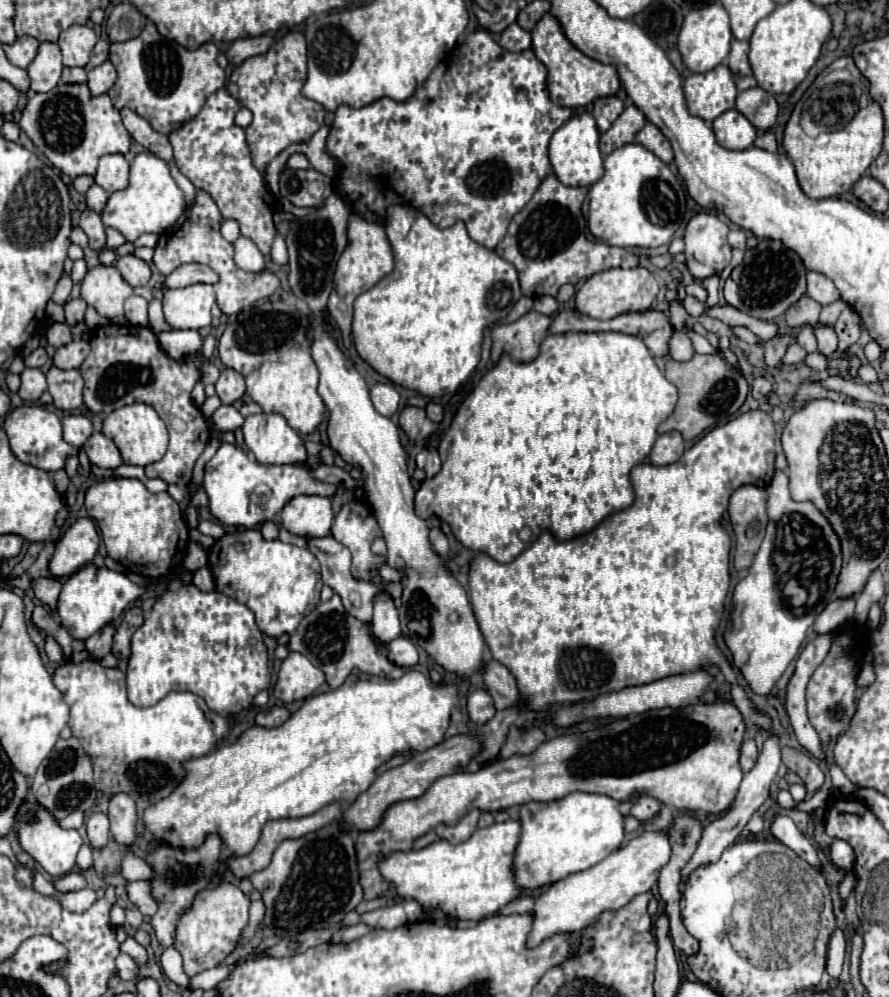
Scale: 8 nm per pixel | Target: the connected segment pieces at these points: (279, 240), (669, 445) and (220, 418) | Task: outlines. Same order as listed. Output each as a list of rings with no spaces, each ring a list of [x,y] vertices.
[[[276,236],[274,244],[272,244],[272,260],[276,264],[286,264],[288,262],[288,248],[286,248],[286,240],[284,236]]]
[[[666,432],[658,436],[652,452],[650,452],[650,462],[656,466],[666,466],[674,464],[684,452],[684,440],[678,432]]]
[[[220,406],[210,416],[210,422],[212,422],[212,428],[216,432],[232,432],[244,424],[244,418],[234,406]]]

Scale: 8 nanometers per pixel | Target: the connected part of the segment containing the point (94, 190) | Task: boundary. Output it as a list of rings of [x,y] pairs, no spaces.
[[[92,184],[92,186],[88,188],[88,192],[86,192],[86,204],[88,204],[92,210],[102,212],[108,196],[110,196],[110,194],[108,194],[104,188],[100,188],[98,184]]]

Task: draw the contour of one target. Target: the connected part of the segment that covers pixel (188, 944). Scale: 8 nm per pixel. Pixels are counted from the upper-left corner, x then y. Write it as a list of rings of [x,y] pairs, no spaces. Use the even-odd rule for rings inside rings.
[[[222,882],[216,888],[208,888],[196,896],[192,908],[178,920],[174,944],[174,948],[182,954],[184,972],[190,978],[222,964],[226,956],[236,948],[240,932],[248,924],[248,908],[250,898],[230,882]]]

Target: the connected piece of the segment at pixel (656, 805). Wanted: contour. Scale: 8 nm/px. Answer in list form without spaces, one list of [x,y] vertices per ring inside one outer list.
[[[650,796],[640,800],[638,804],[622,804],[622,812],[636,816],[640,822],[652,822],[660,814],[662,808],[664,804],[658,802],[658,798],[650,798]]]

